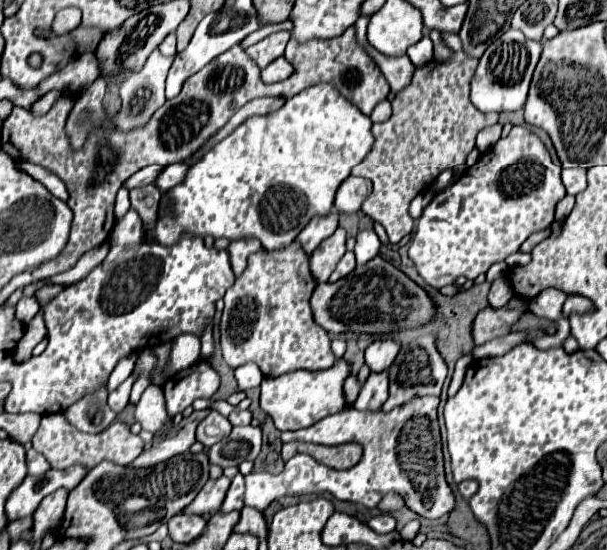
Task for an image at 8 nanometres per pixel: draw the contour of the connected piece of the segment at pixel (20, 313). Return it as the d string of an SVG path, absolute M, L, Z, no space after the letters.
M21 298L17 304L17 318L27 324L35 314L39 312L39 304L35 304L35 298Z

